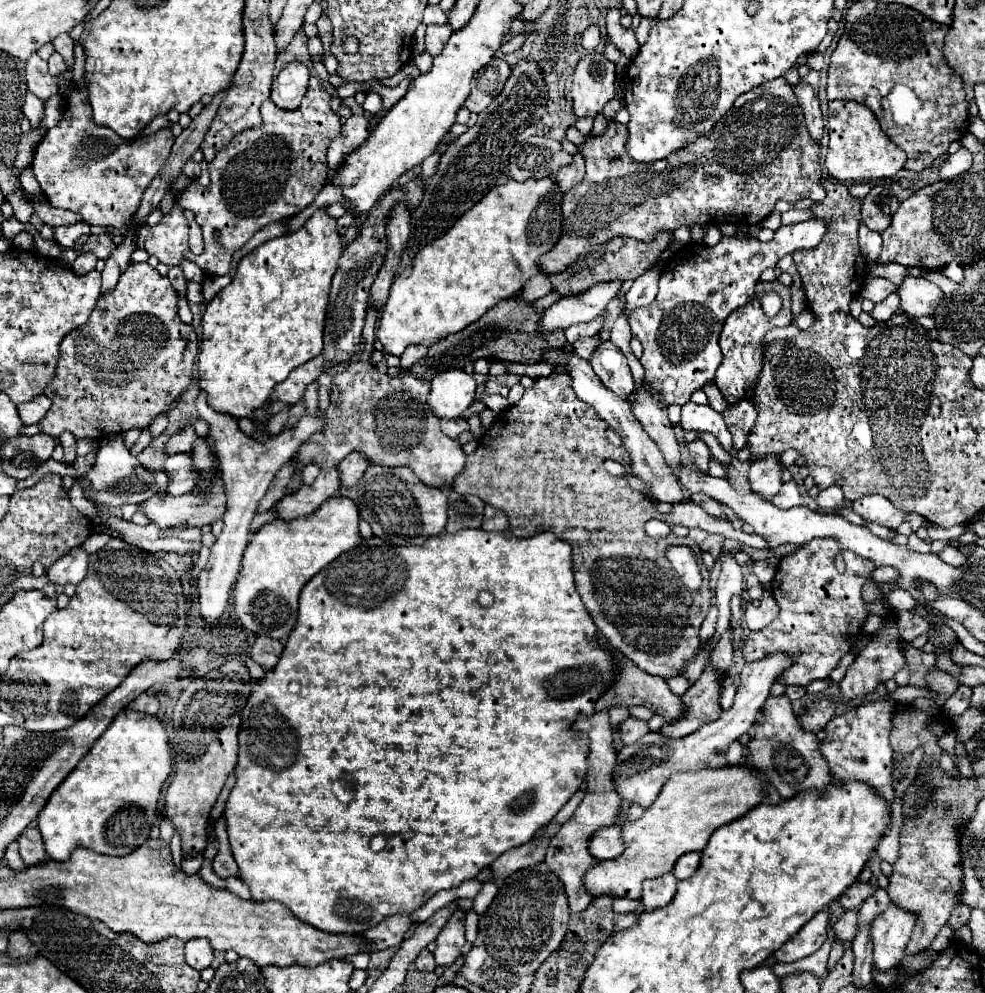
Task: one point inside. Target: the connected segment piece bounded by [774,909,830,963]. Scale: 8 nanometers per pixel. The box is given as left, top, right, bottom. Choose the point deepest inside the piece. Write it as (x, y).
(809, 938)

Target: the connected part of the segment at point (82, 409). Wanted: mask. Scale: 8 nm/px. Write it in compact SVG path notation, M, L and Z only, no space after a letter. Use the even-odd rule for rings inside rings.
M130 263L126 267L126 271L120 275L118 279L118 285L108 291L108 293L102 293L90 319L82 325L82 327L76 327L72 329L64 341L60 343L60 355L58 355L58 365L56 365L56 373L52 377L52 381L46 385L44 389L44 395L52 401L52 407L50 411L46 413L46 417L38 423L40 425L40 431L50 435L50 437L58 437L62 431L70 431L76 439L104 439L108 435L118 435L118 433L126 433L128 429L134 429L134 427L140 427L140 429L146 429L146 425L150 425L162 411L166 411L166 407L192 383L192 375L194 375L194 361L196 361L196 355L198 355L198 337L194 333L194 327L192 325L186 325L180 321L178 317L178 295L176 291L172 289L172 285L168 283L168 277L160 277L160 273L156 269L152 269L148 263ZM120 359L124 361L130 361L128 367L130 369L122 369L122 375L120 375Z

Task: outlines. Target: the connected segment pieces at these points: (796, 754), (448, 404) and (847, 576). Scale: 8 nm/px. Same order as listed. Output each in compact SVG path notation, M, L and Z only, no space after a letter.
M786 695L768 697L762 705L762 717L756 737L748 743L746 755L754 761L756 769L766 773L770 783L778 789L782 799L792 799L796 795L808 793L808 791L826 791L826 785L830 783L830 769L828 761L820 753L820 741L814 733L806 733L792 711L792 703Z
M452 369L436 375L432 379L432 391L428 395L428 405L436 417L456 419L472 403L476 393L476 381L464 369Z
M820 537L820 539L812 539L808 543L804 543L802 547L798 547L794 553L788 553L782 557L774 581L772 581L772 597L776 599L780 613L778 617L766 625L760 631L754 631L748 635L742 653L744 659L748 663L762 659L764 655L772 655L772 653L790 653L796 655L796 663L794 667L790 667L780 679L778 683L786 683L786 685L808 685L814 679L828 679L830 673L836 669L838 661L850 651L852 641L860 635L862 625L866 623L866 619L870 615L878 615L882 619L886 619L892 609L886 603L886 599L880 599L872 605L868 605L862 597L862 587L866 581L874 581L872 579L872 571L876 569L876 565L866 559L860 557L844 547L840 547L840 543L836 539L828 539L828 537Z

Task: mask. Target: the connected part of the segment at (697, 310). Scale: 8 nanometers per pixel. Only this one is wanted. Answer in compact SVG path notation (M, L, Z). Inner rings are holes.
M810 219L782 225L770 243L762 243L754 237L722 237L716 247L690 243L676 251L662 271L656 301L648 307L634 309L628 317L632 333L640 339L644 349L640 357L646 371L644 387L658 391L666 403L688 403L696 389L702 389L704 383L714 379L722 363L718 335L724 319L754 297L760 273L768 267L776 267L776 261L784 255L818 247L826 229L828 223L824 219Z

